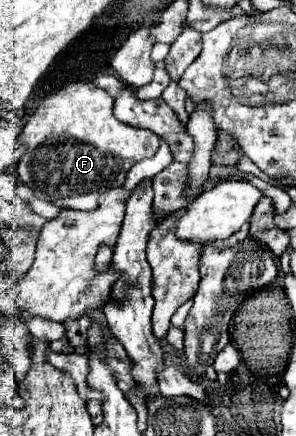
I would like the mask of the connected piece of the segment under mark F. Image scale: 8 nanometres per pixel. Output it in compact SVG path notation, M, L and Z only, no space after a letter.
M91 82L67 84L59 92L45 98L25 124L19 140L27 146L27 154L17 166L19 180L27 184L37 198L53 202L59 208L75 210L93 210L103 190L123 184L131 166L143 158L151 158L161 144L159 136L151 134L151 130L123 126L123 122L113 116L113 98L103 88Z

